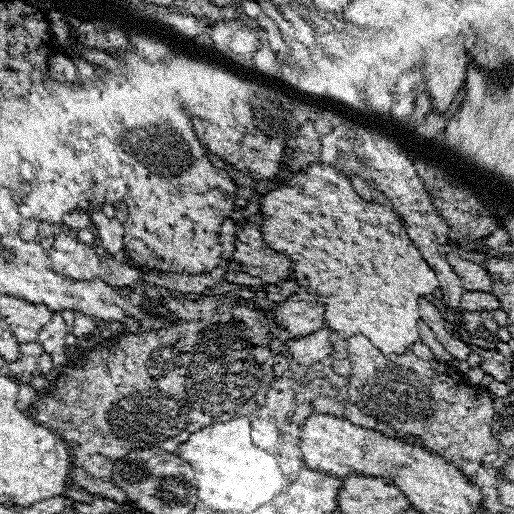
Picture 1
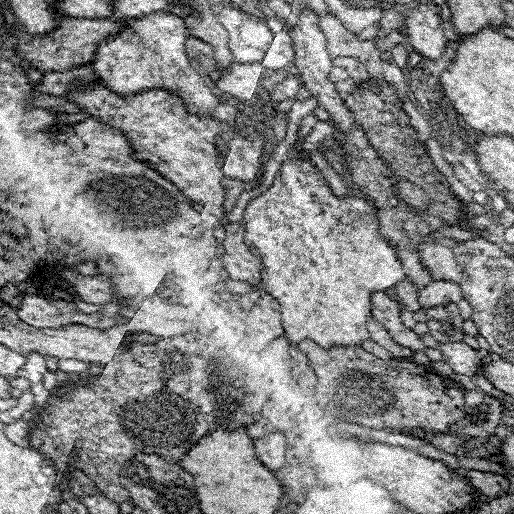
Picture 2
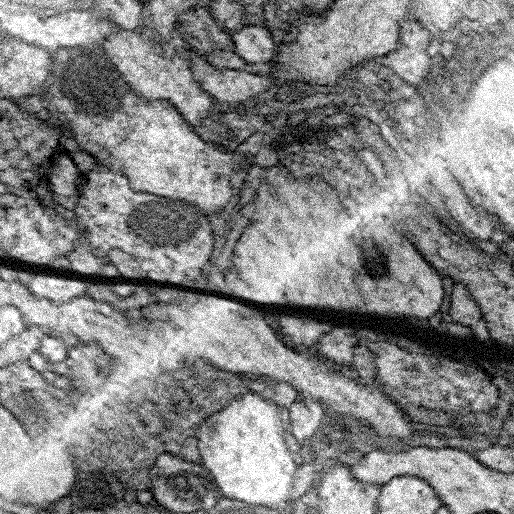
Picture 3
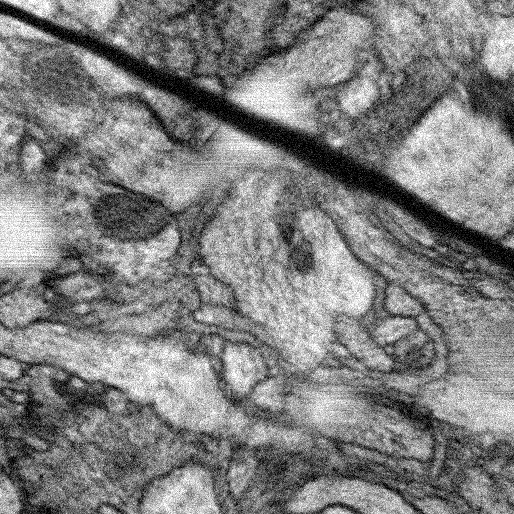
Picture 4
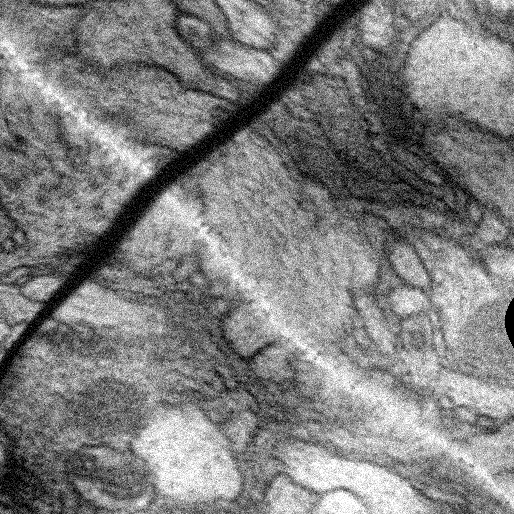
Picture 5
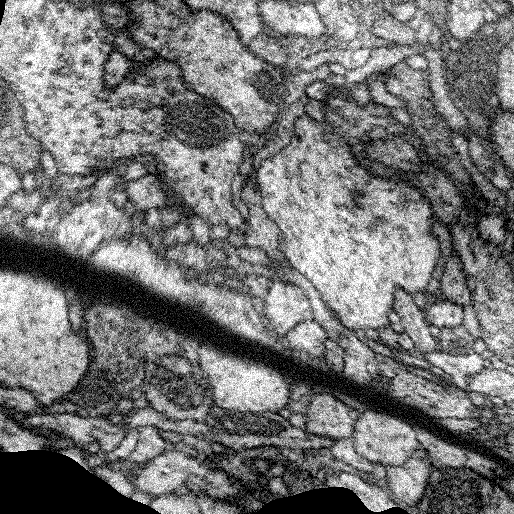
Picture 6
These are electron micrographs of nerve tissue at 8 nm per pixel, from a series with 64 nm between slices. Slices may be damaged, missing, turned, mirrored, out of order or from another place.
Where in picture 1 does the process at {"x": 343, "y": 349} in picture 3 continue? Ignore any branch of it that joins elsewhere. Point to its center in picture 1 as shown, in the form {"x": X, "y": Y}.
{"x": 309, "y": 350}

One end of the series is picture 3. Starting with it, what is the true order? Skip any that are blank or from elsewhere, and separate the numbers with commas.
3, 4, 6, 5, 2, 1

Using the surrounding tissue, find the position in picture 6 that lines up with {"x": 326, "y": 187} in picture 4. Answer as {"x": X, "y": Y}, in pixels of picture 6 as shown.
{"x": 409, "y": 164}

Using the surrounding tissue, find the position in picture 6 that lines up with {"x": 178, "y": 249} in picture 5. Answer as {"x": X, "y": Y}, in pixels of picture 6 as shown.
{"x": 226, "y": 218}

